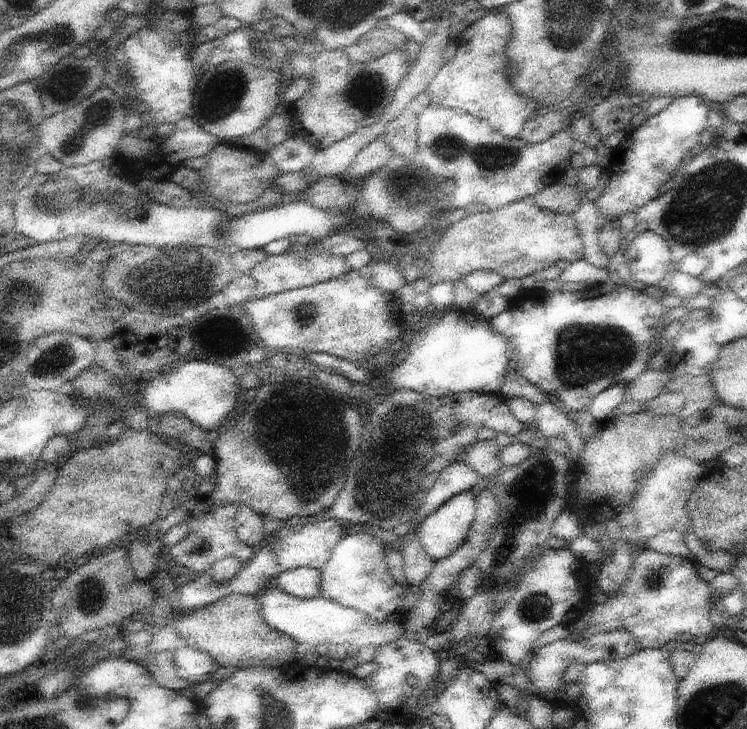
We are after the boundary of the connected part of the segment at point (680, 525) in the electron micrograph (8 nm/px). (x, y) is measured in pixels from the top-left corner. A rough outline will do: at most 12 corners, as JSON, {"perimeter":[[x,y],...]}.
{"perimeter":[[664,453],[639,481],[631,508],[639,543],[691,529],[687,502],[705,472]]}

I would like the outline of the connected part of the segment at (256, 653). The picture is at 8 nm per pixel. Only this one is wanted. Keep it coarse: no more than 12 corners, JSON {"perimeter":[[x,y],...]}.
{"perimeter":[[250,595],[183,612],[184,643],[220,666],[297,660]]}

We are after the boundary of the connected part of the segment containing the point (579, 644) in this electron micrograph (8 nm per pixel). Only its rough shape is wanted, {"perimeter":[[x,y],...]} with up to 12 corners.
{"perimeter":[[627,628],[543,646],[529,678],[550,706],[572,708],[581,682],[566,682],[573,661],[625,659],[642,650]]}

